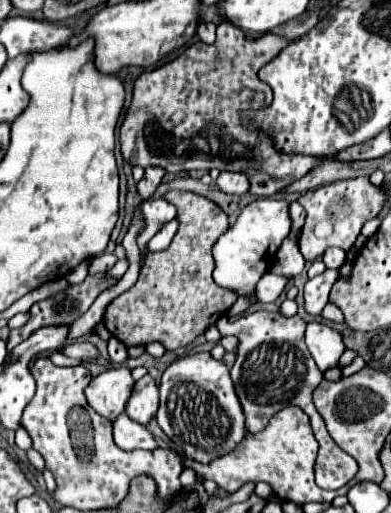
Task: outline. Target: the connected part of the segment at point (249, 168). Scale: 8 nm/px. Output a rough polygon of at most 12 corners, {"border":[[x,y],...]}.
{"border":[[231,23],[137,77],[131,165],[239,171],[271,197],[321,159],[239,121],[289,41]]}

